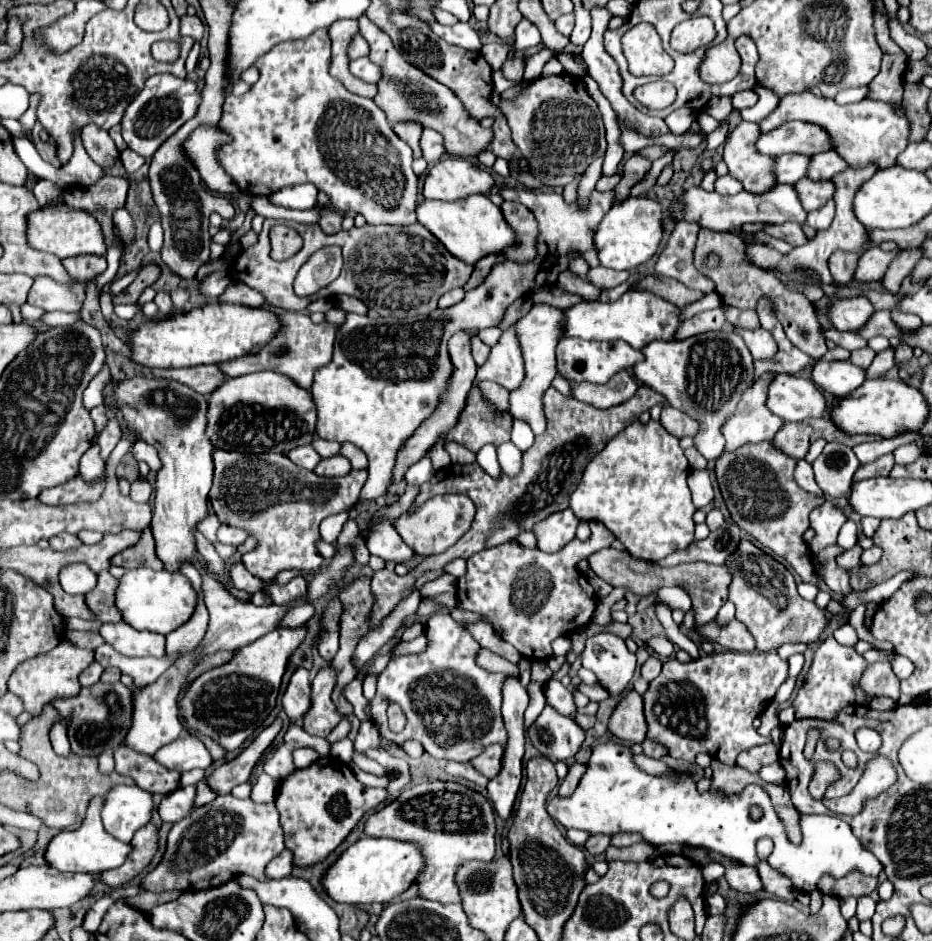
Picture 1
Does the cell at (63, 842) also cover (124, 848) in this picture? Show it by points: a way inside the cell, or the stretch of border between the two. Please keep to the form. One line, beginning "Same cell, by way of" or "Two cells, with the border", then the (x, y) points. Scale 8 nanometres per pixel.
Same cell, by way of (92, 853)

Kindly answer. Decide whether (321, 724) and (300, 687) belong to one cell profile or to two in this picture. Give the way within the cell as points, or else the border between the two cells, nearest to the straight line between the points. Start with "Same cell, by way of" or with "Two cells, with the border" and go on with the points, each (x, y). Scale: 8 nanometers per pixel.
Two cells, with the border (301, 724), (304, 715), (309, 711), (310, 708), (311, 680), (313, 675)

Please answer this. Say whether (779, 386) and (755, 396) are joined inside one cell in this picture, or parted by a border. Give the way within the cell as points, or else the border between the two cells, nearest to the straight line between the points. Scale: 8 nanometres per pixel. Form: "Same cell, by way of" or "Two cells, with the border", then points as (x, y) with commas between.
Two cells, with the border (775, 376), (772, 379), (772, 381), (770, 381), (767, 390), (767, 399), (765, 404), (767, 410), (770, 410), (774, 415), (781, 417), (785, 422)

